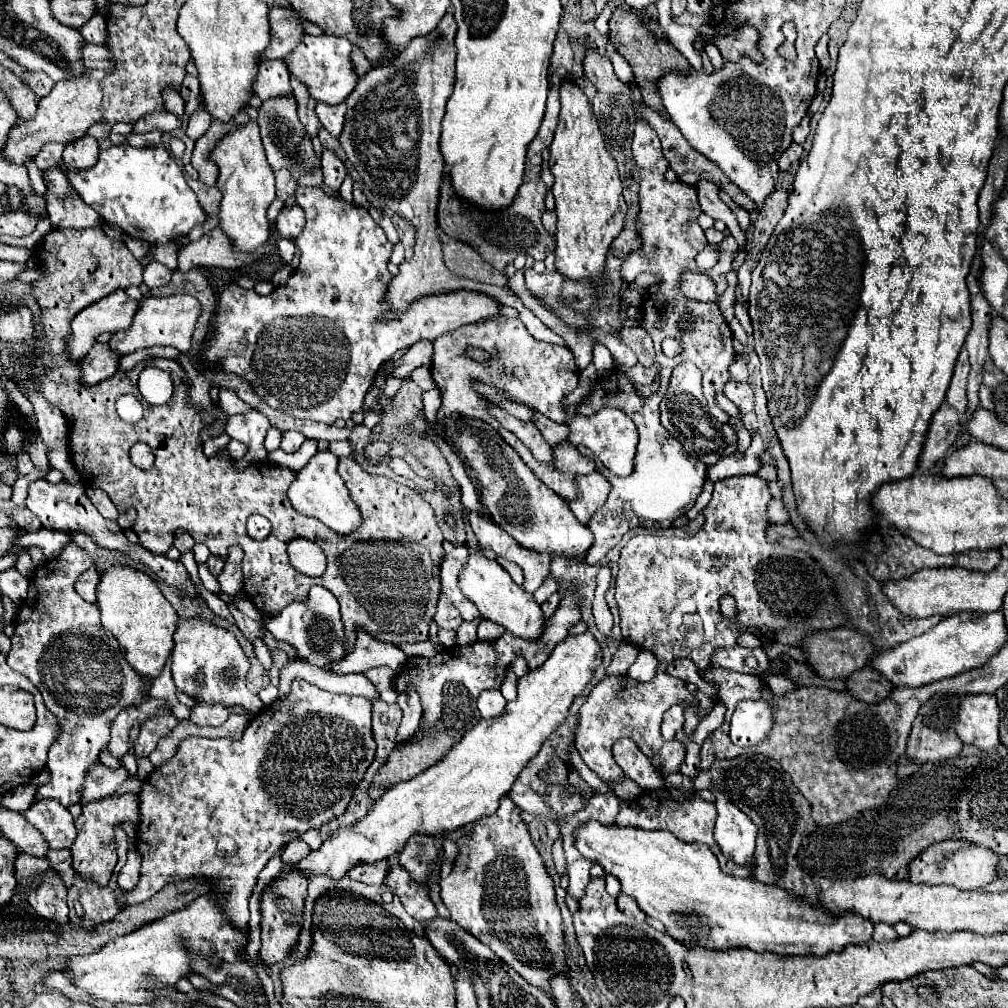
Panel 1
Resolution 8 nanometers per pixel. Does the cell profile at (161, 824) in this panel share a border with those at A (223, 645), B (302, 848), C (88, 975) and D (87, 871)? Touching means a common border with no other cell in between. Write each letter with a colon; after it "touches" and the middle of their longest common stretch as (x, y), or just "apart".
A: touches (257, 712)
B: touches (290, 841)
C: touches (226, 916)
D: touches (138, 808)

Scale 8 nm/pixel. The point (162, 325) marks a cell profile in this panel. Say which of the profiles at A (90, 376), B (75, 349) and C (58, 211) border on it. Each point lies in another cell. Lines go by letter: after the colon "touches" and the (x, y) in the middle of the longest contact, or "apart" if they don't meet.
A: touches (112, 351)
B: touches (130, 323)
C: apart

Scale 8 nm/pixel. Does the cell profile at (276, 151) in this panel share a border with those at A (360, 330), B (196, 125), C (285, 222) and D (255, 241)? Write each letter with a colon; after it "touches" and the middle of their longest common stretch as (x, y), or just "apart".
A: touches (309, 186)
B: apart
C: apart
D: touches (263, 147)

